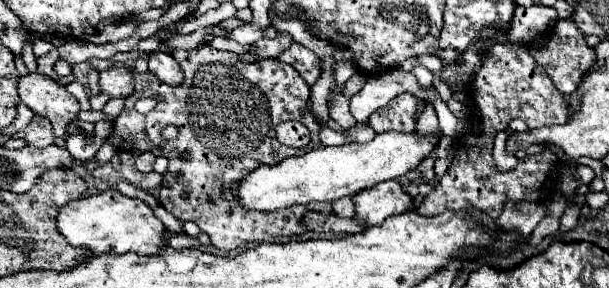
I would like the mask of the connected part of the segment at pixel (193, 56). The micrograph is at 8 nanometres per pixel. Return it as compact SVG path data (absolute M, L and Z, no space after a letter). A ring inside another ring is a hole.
M203 45L203 47L199 47L197 51L175 51L175 59L177 59L177 63L181 65L181 69L183 69L183 73L185 73L185 81L181 83L181 85L165 85L163 81L157 81L157 77L153 77L153 73L135 73L135 91L127 97L127 101L125 101L125 107L123 107L123 111L121 111L121 115L113 121L113 133L105 139L105 143L109 143L109 145L113 145L117 151L131 151L131 153L137 153L137 151L151 151L151 149L155 149L155 147L161 147L163 149L163 155L169 159L169 171L165 173L165 181L163 181L163 185L161 185L161 195L159 195L159 203L173 215L173 217L177 217L177 219L181 219L181 221L195 221L197 225L199 225L199 229L201 231L205 231L209 237L211 237L211 243L213 243L213 247L215 249L219 249L219 251L231 251L231 249L235 249L235 247L241 247L241 245L247 245L247 243L259 243L259 241L271 241L275 235L301 235L301 233L305 233L305 227L299 223L301 221L301 217L307 213L307 211L321 211L321 213L331 213L331 203L315 203L315 205L295 205L295 207L291 207L291 209L283 209L283 211L273 211L273 213L261 213L261 211L245 211L245 209L241 209L241 205L237 205L235 201L233 201L233 197L225 197L221 191L223 189L227 189L229 185L235 185L237 181L241 181L249 171L253 171L255 167L259 167L261 163L265 163L265 165L275 165L275 163L279 163L279 161L283 161L285 157L293 157L293 155L301 155L301 153L307 153L307 151L311 151L311 149L317 149L319 145L321 145L321 141L319 141L319 129L321 129L321 125L315 121L315 117L311 115L311 111L303 111L303 107L305 107L305 103L309 101L309 85L305 85L305 81L299 77L299 73L291 67L291 65L285 65L285 63L281 63L281 61L277 61L277 59L261 59L261 61L253 61L253 63L241 63L241 59L239 59L239 55L237 53L231 53L231 51L217 51L217 49L213 49L211 45ZM141 97L161 97L161 101L157 101L157 105L155 105L155 109L153 111L149 111L149 113L145 113L145 115L141 115L141 113L137 113L135 111L135 101L137 99L141 99ZM291 119L295 119L295 121L303 121L305 125L307 125L307 129L311 131L311 143L309 145L305 145L303 149L295 149L295 147L287 147L287 145L281 145L279 141L277 141L277 137L275 137L275 127L279 125L279 123L283 123L283 121L291 121ZM169 123L175 123L177 127L179 127L179 137L175 139L175 141L163 141L163 137L161 137L161 129L165 127L165 125L169 125ZM179 153L187 153L189 155L189 159L187 161L179 161Z

